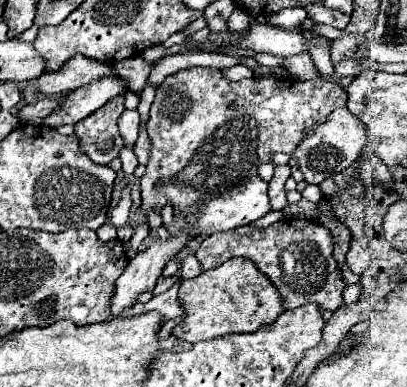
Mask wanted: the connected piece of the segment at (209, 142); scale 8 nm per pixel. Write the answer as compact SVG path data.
M186 68L164 78L156 88L156 98L150 108L148 136L152 142L150 162L142 176L142 210L148 214L150 208L162 210L164 204L172 202L174 210L198 206L206 198L222 196L226 190L240 186L246 178L256 176L260 164L270 162L276 152L292 154L294 146L304 138L304 130L314 122L328 118L338 106L346 106L348 92L334 80L294 80L294 78L262 78L252 76L248 80L230 82L216 68Z

